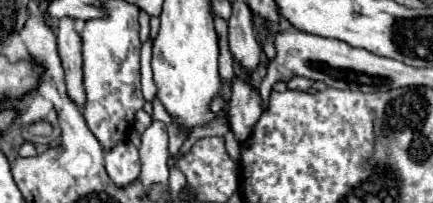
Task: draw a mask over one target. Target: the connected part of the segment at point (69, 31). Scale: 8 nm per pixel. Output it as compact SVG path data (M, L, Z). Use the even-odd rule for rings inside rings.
M62 18L58 22L56 36L58 36L58 54L62 58L62 66L66 72L68 96L78 108L84 108L86 92L82 88L82 42L74 30L74 20Z

